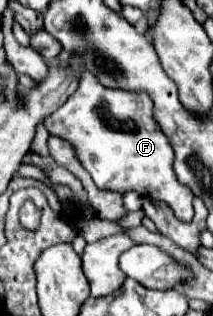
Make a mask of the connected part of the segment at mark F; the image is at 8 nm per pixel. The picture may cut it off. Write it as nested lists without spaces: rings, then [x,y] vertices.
[[[80,72],[76,92],[54,114],[44,118],[44,126],[52,136],[70,142],[98,188],[120,194],[136,190],[144,198],[168,204],[178,220],[190,222],[194,218],[194,194],[178,182],[172,170],[174,152],[152,112],[146,110],[146,100],[150,98],[142,92],[102,88],[90,72]]]

